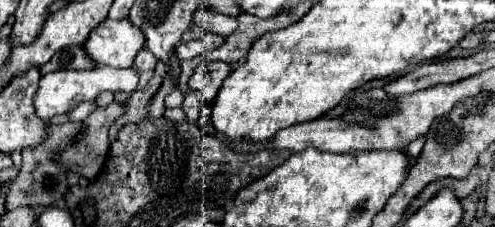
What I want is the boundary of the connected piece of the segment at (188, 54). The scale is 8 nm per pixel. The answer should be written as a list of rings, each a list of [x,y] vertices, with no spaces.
[[[190,40],[190,42],[182,42],[178,48],[176,48],[176,54],[180,60],[186,60],[186,58],[194,58],[198,54],[202,54],[202,44],[200,40]]]

